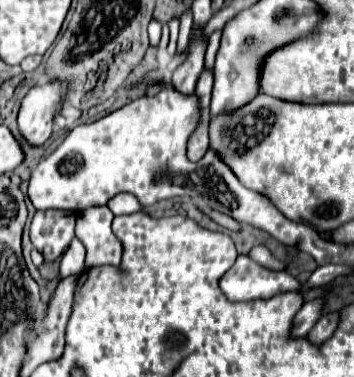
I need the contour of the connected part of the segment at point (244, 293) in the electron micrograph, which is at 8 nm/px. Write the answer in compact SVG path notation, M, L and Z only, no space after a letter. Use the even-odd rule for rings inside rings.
M237 255L235 265L221 277L221 291L231 301L251 301L300 288L299 281L287 271L265 269L249 255Z

